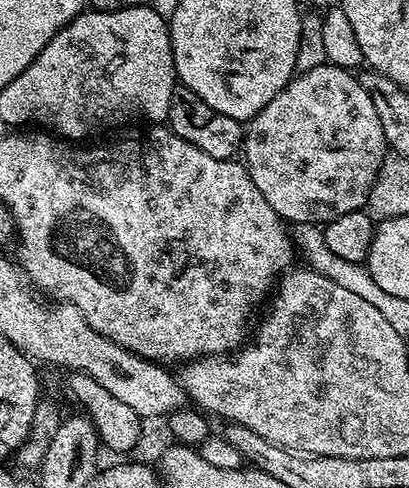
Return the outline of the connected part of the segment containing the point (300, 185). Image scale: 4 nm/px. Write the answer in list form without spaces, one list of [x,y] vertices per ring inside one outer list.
[[[330,63],[296,72],[295,76],[287,82],[286,87],[276,97],[269,99],[269,103],[259,114],[246,122],[241,146],[241,157],[247,166],[247,173],[253,179],[257,191],[261,191],[261,195],[265,195],[269,207],[273,207],[273,211],[277,211],[277,215],[288,223],[317,226],[322,226],[346,213],[358,213],[366,206],[371,184],[374,183],[379,165],[383,162],[384,152],[385,142],[381,131],[381,119],[377,119],[377,107],[373,107],[371,94],[365,91],[365,87],[361,87],[358,76],[352,70],[342,69]]]

